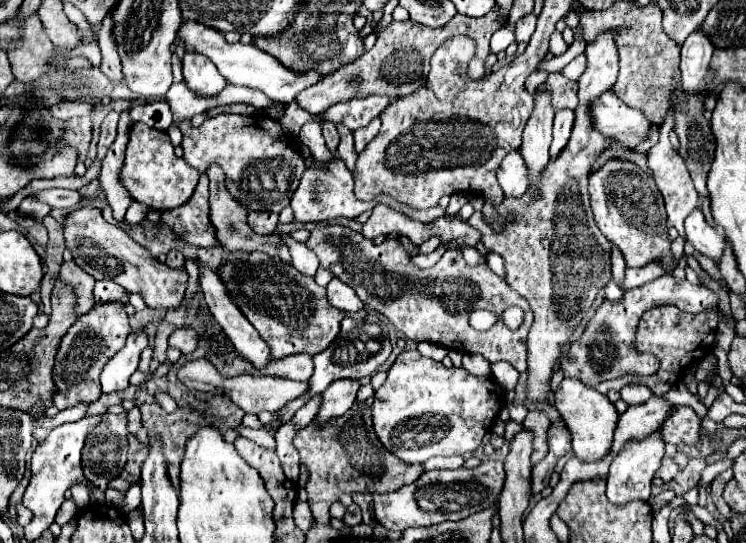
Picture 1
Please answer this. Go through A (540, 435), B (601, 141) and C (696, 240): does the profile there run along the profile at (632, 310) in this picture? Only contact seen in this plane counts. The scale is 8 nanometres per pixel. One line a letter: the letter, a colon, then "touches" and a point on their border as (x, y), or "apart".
A: apart
B: touches (569, 343)
C: apart

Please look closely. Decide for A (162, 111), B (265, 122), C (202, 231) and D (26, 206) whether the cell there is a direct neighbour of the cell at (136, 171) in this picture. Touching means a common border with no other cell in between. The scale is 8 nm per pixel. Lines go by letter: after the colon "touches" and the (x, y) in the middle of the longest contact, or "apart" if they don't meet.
A: touches (150, 125)
B: touches (191, 166)
C: touches (187, 200)
D: apart

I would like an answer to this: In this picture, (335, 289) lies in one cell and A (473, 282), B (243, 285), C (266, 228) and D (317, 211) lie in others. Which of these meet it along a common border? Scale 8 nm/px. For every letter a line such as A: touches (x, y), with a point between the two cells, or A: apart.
A: touches (352, 288)
B: touches (332, 304)
C: apart
D: apart

